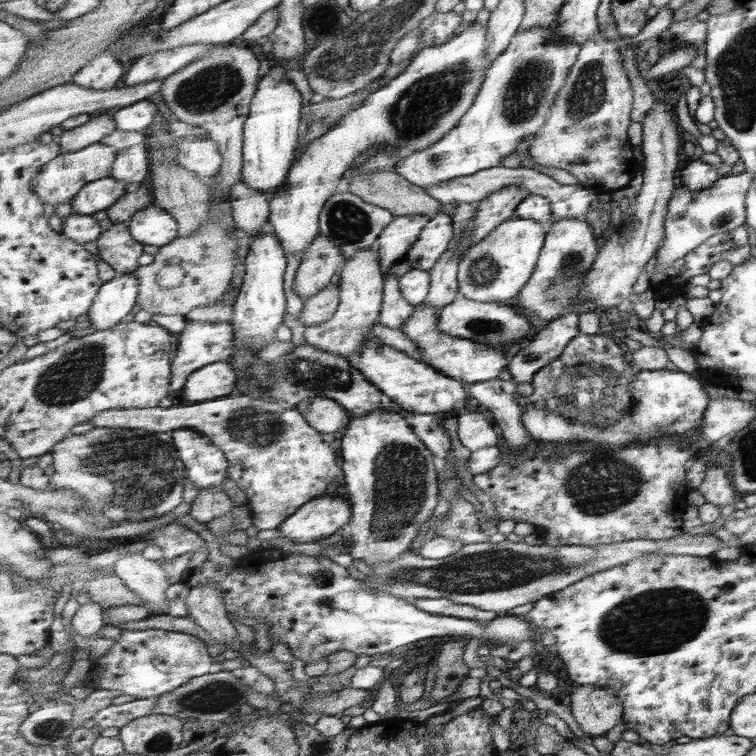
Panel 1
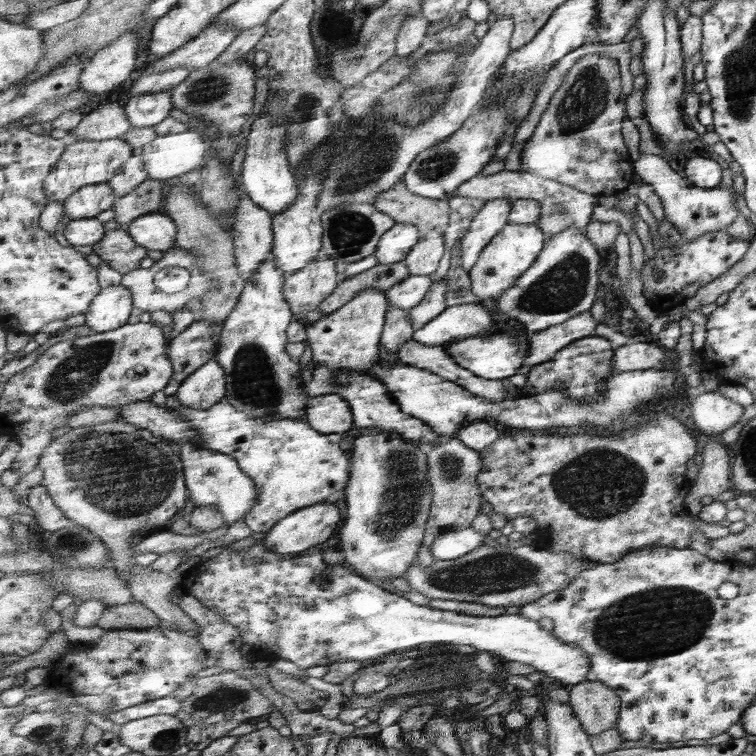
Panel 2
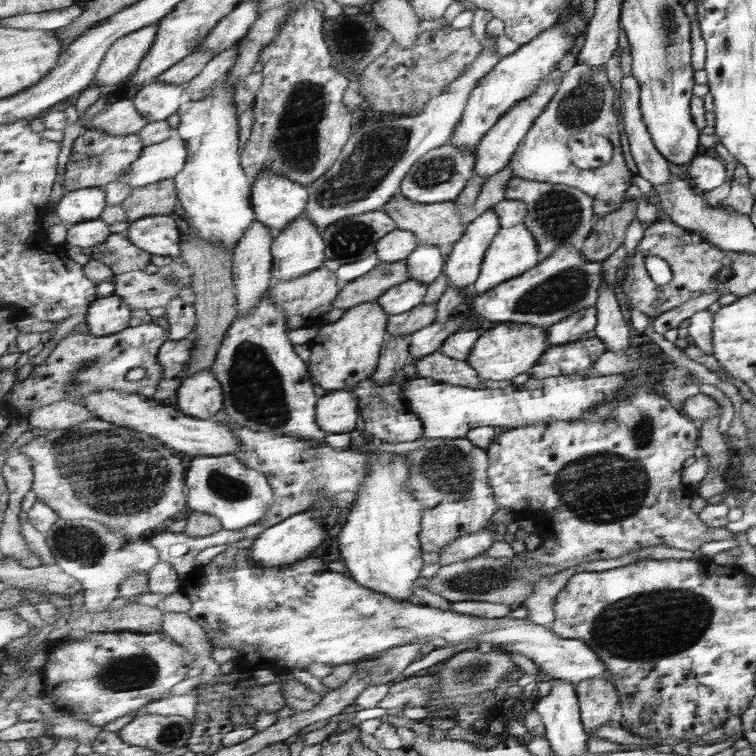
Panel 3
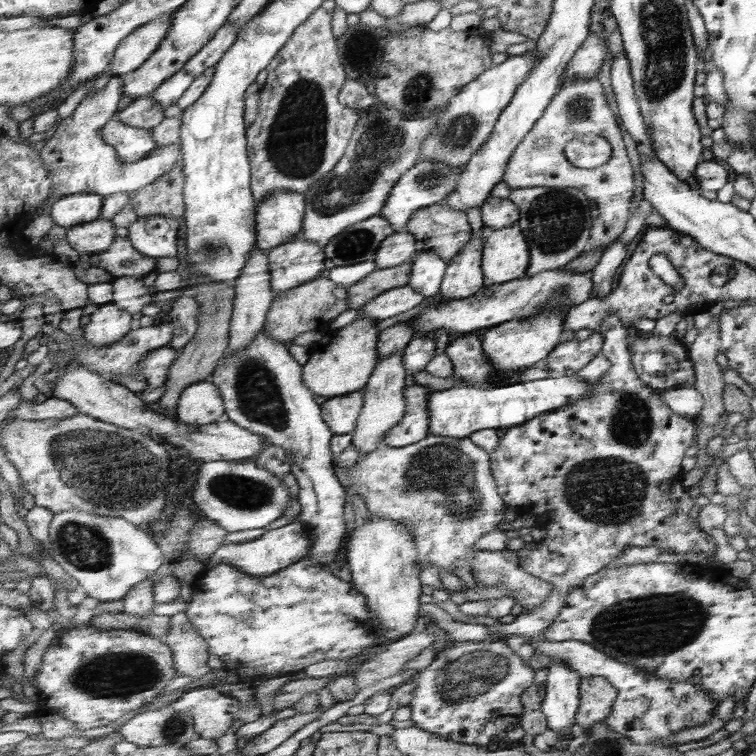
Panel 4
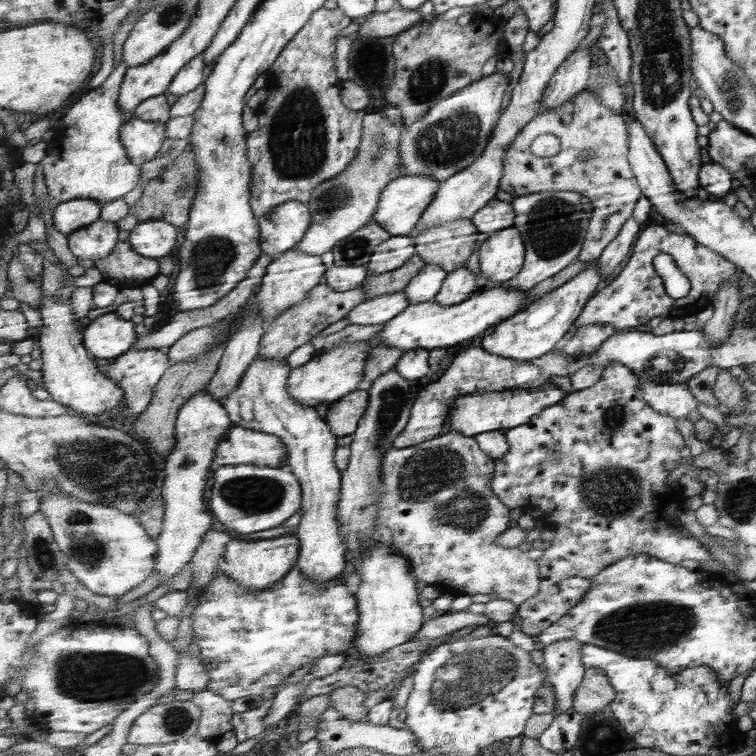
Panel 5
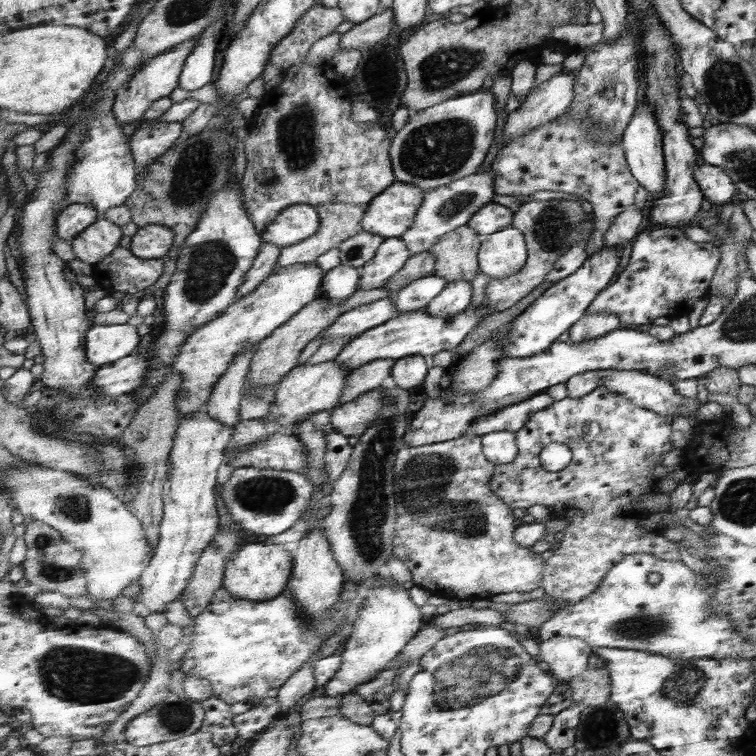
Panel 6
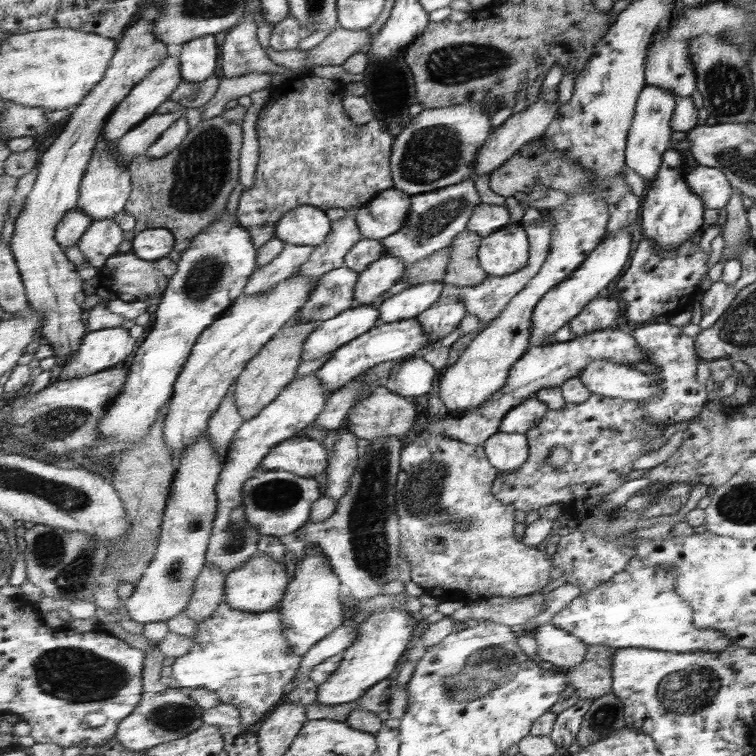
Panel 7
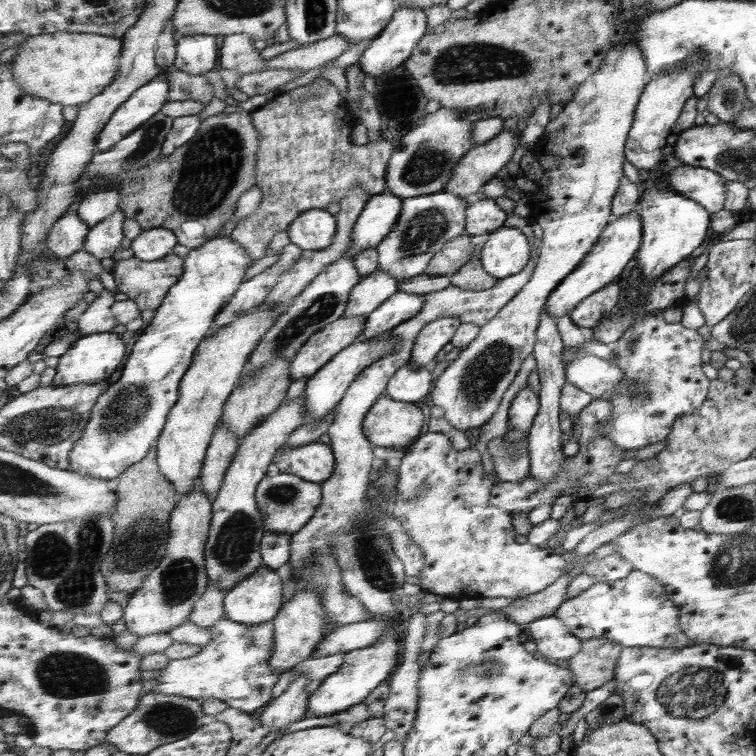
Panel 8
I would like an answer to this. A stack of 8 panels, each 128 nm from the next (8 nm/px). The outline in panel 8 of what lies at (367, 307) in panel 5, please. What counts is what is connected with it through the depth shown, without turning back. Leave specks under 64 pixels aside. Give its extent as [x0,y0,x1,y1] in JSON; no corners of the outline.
[291,316,367,378]

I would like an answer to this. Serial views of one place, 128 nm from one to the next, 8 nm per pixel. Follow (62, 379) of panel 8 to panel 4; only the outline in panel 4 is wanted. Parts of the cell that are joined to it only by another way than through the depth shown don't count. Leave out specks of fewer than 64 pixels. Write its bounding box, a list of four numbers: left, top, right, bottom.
[83,302,131,346]

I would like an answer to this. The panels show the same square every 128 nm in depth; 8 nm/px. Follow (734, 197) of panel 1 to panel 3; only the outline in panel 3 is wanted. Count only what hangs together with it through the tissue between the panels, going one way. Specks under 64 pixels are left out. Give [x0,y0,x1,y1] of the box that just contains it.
[620,74,674,188]

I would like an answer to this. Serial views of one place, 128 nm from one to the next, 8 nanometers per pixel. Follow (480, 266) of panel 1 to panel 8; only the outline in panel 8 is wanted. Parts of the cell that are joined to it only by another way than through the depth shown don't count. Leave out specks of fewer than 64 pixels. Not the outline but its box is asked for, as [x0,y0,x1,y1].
[480,226,532,279]

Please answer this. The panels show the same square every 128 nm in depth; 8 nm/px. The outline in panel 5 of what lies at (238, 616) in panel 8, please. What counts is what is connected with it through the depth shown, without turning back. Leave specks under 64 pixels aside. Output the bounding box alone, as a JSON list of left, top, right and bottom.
[219,535,302,591]

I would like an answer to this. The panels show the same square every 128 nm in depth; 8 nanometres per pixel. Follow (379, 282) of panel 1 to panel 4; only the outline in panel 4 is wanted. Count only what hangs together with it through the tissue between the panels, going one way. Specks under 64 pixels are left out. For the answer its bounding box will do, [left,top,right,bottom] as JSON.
[303,317,379,398]

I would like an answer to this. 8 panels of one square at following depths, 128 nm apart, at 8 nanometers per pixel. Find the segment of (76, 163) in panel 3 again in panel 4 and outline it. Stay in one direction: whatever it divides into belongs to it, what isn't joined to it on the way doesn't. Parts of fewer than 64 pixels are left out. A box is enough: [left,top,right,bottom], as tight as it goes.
[99,119,159,163]

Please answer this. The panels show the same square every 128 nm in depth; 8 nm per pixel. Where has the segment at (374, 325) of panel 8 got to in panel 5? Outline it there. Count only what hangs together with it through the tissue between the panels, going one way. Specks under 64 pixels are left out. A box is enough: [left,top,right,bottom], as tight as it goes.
[405,264,449,304]

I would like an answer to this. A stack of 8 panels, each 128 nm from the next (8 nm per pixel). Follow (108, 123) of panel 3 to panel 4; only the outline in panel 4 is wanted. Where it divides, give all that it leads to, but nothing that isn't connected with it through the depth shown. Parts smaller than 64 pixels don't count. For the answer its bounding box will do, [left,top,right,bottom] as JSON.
[116,97,166,129]

